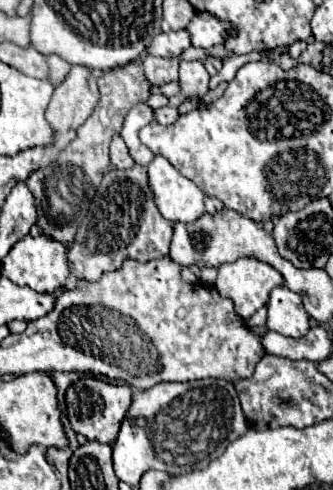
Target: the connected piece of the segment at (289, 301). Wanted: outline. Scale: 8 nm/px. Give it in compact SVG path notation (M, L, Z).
M280 285L272 289L268 299L268 329L286 335L286 337L302 337L310 329L310 317L304 311L302 297L288 287Z

